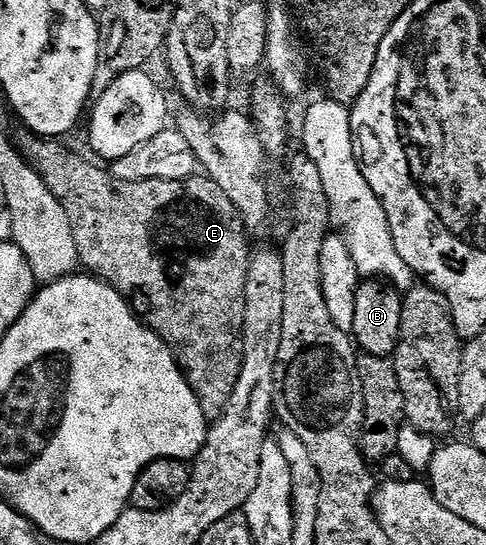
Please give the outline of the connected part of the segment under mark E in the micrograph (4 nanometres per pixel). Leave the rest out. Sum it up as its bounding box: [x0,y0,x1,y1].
[18,131,253,419]

